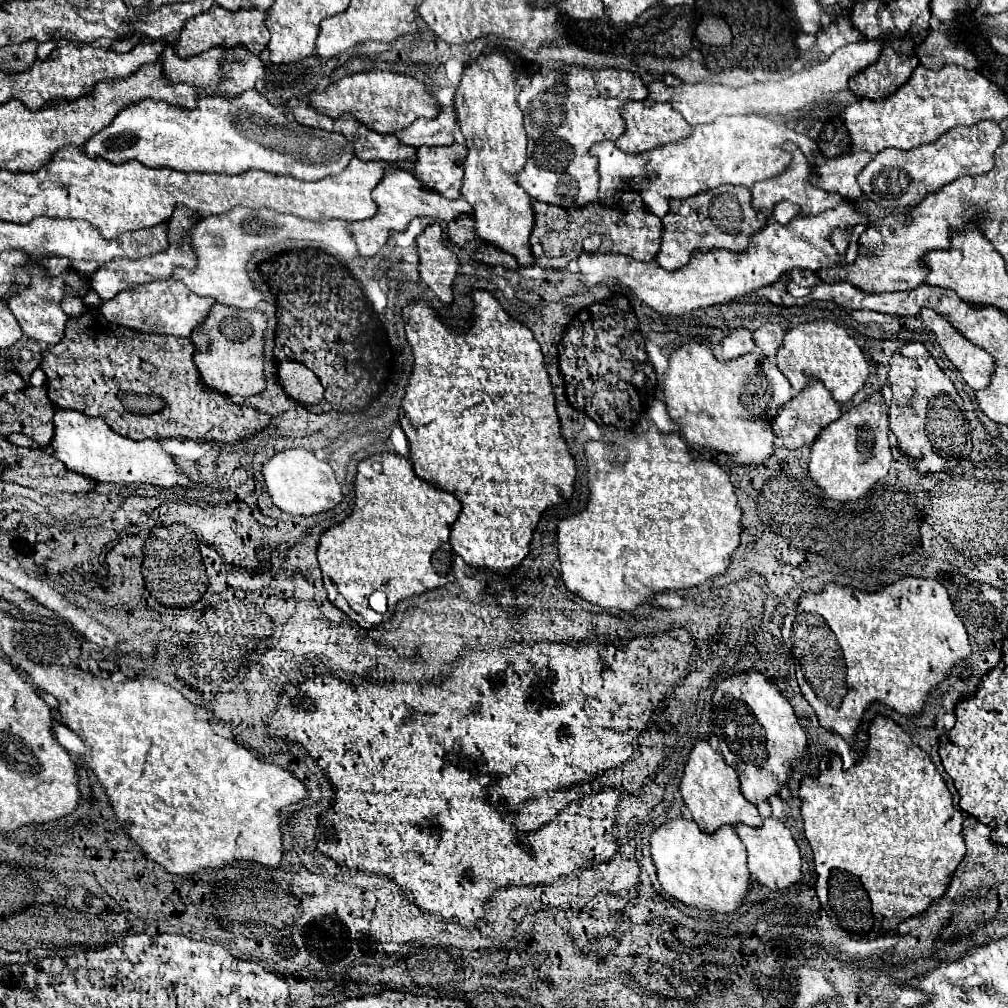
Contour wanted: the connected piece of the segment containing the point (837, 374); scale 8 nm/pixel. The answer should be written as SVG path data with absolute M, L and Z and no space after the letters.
M817 321L817 323L803 323L795 329L787 331L783 339L783 347L777 353L777 367L789 379L791 387L799 393L811 383L813 379L821 381L833 395L837 403L847 403L853 395L867 383L869 379L869 365L857 347L857 343L839 329L831 321Z

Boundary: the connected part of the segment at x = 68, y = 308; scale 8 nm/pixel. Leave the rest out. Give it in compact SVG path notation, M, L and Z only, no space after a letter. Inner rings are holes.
M65 297L63 299L63 311L69 315L69 317L79 317L87 311L85 303L81 297Z

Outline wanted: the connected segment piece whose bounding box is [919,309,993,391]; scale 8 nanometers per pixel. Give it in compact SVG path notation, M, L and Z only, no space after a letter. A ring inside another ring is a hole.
M923 309L919 315L925 327L937 337L937 343L943 349L945 357L963 375L965 383L973 391L985 389L991 383L993 373L991 355L985 349L971 345L971 341L967 341L953 325L947 325L947 321L935 317L935 313L929 313L929 309Z

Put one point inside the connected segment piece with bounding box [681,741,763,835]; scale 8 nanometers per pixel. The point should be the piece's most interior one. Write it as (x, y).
(710, 787)

